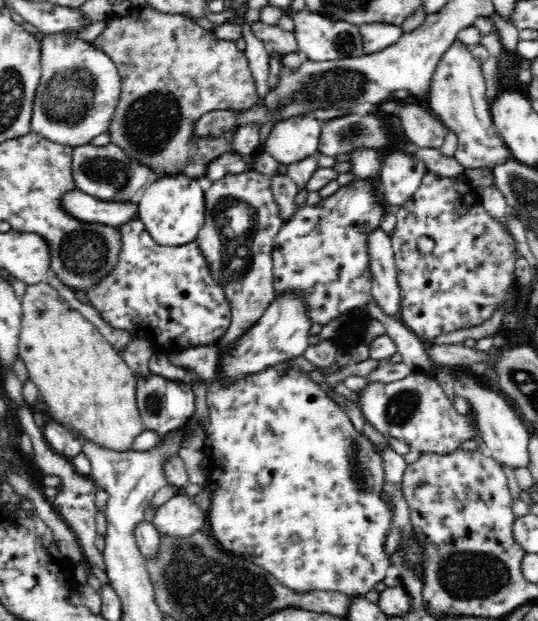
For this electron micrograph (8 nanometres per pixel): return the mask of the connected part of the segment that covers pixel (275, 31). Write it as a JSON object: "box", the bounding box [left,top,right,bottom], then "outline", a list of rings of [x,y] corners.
{"box":[250,20,306,61],"outline":[[[260,20],[251,24],[250,28],[252,28],[252,32],[255,33],[259,40],[263,41],[265,44],[265,49],[267,49],[269,53],[279,54],[282,58],[291,54],[297,54],[301,55],[303,61],[306,60],[303,54],[300,53],[298,43],[296,42],[296,37],[294,36],[294,31],[283,30],[278,25],[269,26]]]}

